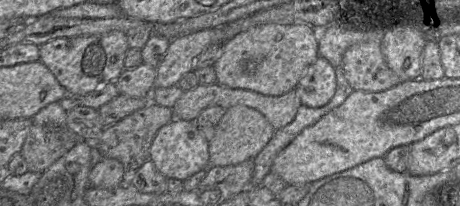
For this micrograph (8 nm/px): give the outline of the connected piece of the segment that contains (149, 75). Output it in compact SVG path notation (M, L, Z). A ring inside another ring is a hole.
M142 63L136 68L124 69L115 82L119 95L150 99L155 78L156 68Z

